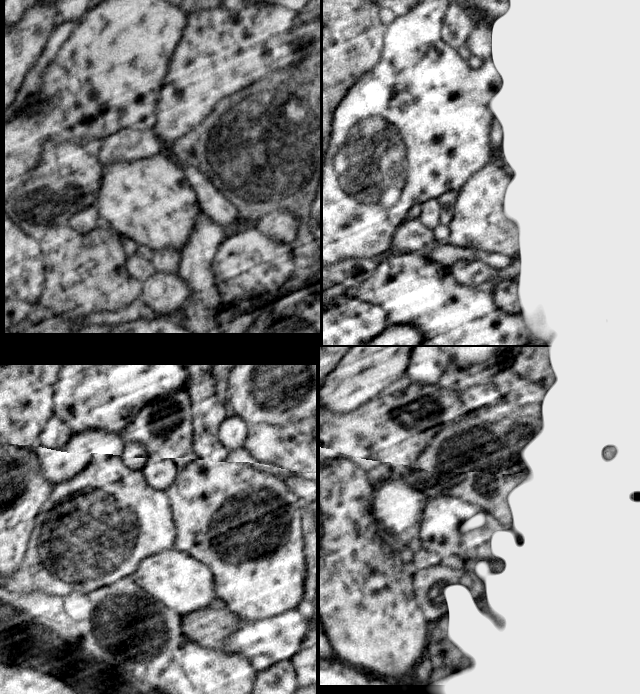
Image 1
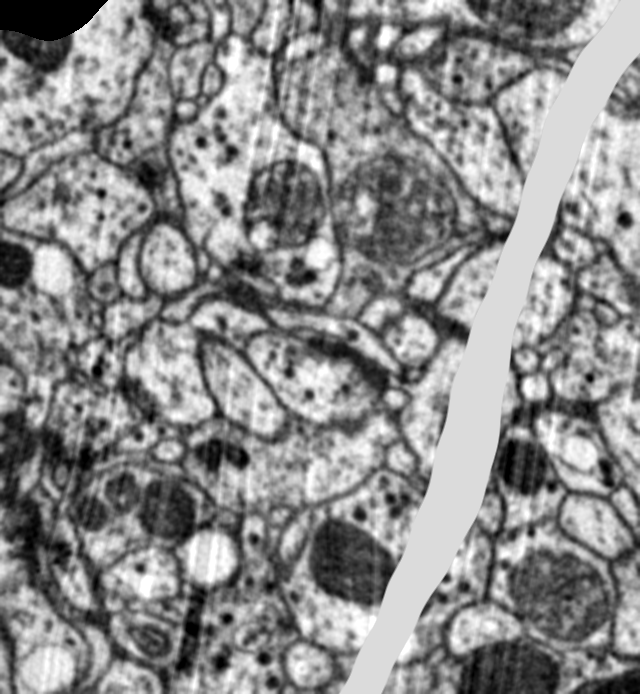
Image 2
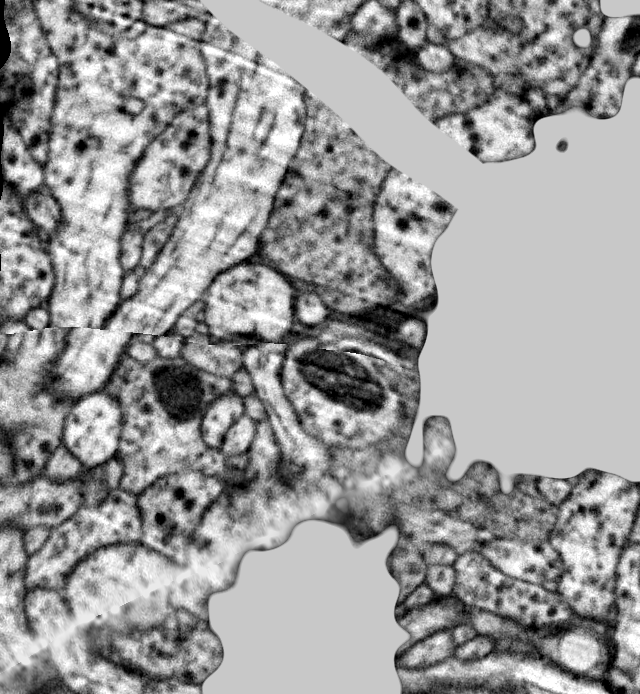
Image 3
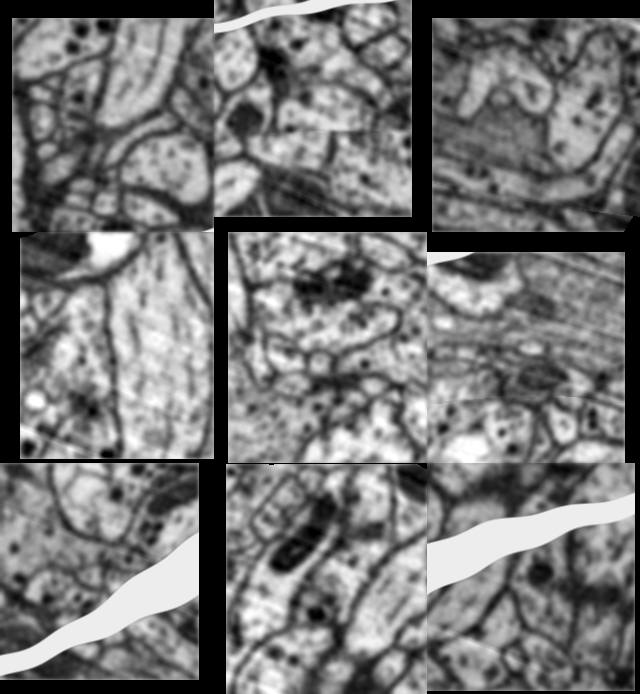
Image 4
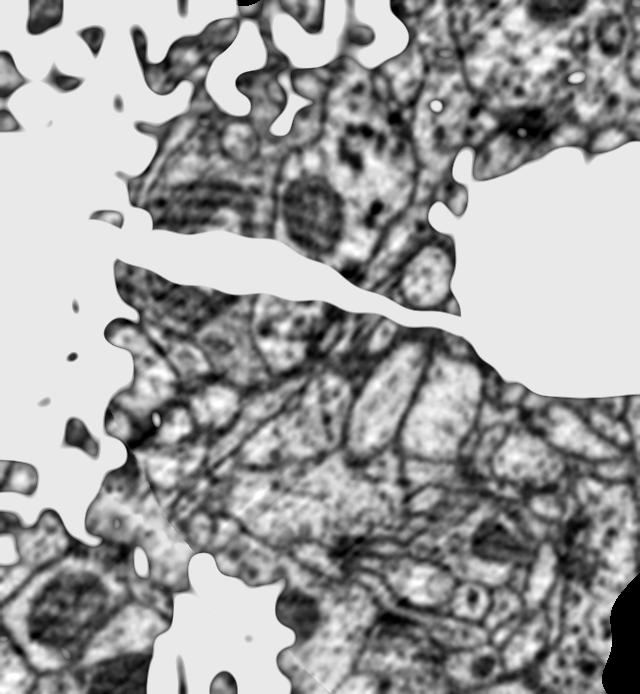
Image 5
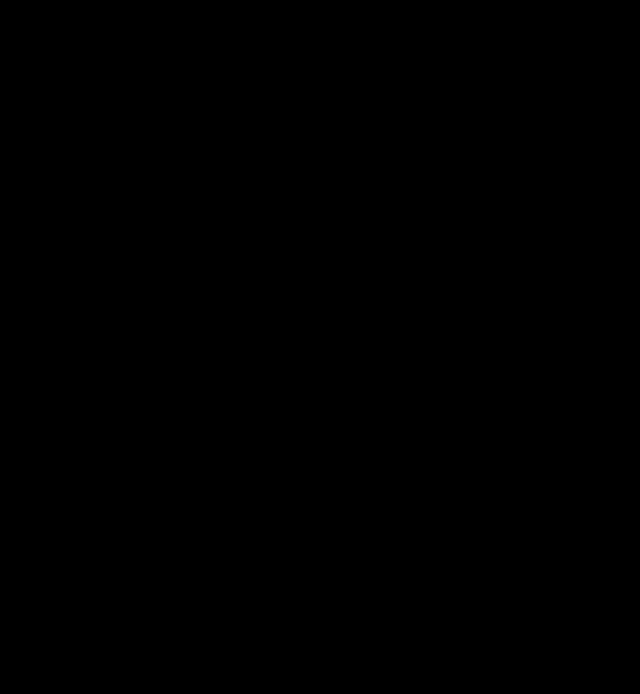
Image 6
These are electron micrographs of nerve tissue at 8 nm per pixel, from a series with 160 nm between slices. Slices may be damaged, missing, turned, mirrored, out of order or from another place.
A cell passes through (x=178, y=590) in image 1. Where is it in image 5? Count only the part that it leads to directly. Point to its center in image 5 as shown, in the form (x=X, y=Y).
(x=133, y=631)

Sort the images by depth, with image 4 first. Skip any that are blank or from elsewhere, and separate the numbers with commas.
4, 3, 5, 2, 1

